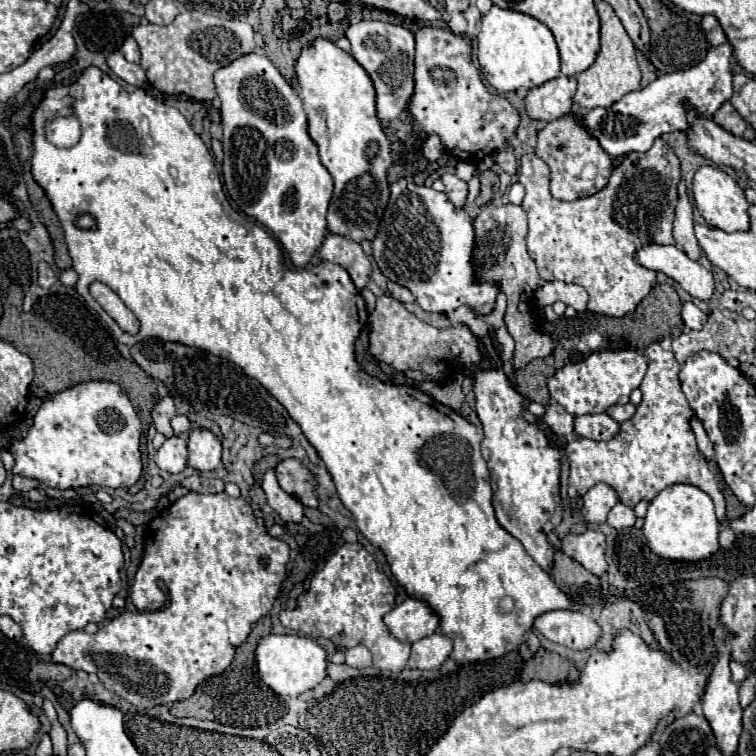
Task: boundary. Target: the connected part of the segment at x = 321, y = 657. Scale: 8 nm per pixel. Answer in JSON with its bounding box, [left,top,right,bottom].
[254,635,326,697]

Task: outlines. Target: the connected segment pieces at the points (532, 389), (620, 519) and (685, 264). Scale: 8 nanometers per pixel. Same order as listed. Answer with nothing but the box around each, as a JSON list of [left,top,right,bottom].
[[514,355,554,405],[606,503,636,529],[634,243,714,301]]

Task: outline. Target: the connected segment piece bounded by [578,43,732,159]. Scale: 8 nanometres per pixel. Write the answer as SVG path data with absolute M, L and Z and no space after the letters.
M730 43L714 47L702 63L690 67L686 71L676 71L670 75L660 75L656 81L646 87L624 95L610 109L596 107L592 111L582 111L578 121L586 127L586 131L598 139L600 147L612 157L620 157L632 151L648 151L656 137L670 131L688 129L686 107L682 101L690 103L702 117L712 117L718 107L732 97L732 71L730 71L732 47Z

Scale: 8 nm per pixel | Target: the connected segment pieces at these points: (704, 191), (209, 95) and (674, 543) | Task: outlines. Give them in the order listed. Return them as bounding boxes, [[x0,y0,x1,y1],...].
[[692,167,750,231],[132,11,256,101],[642,483,720,561]]

